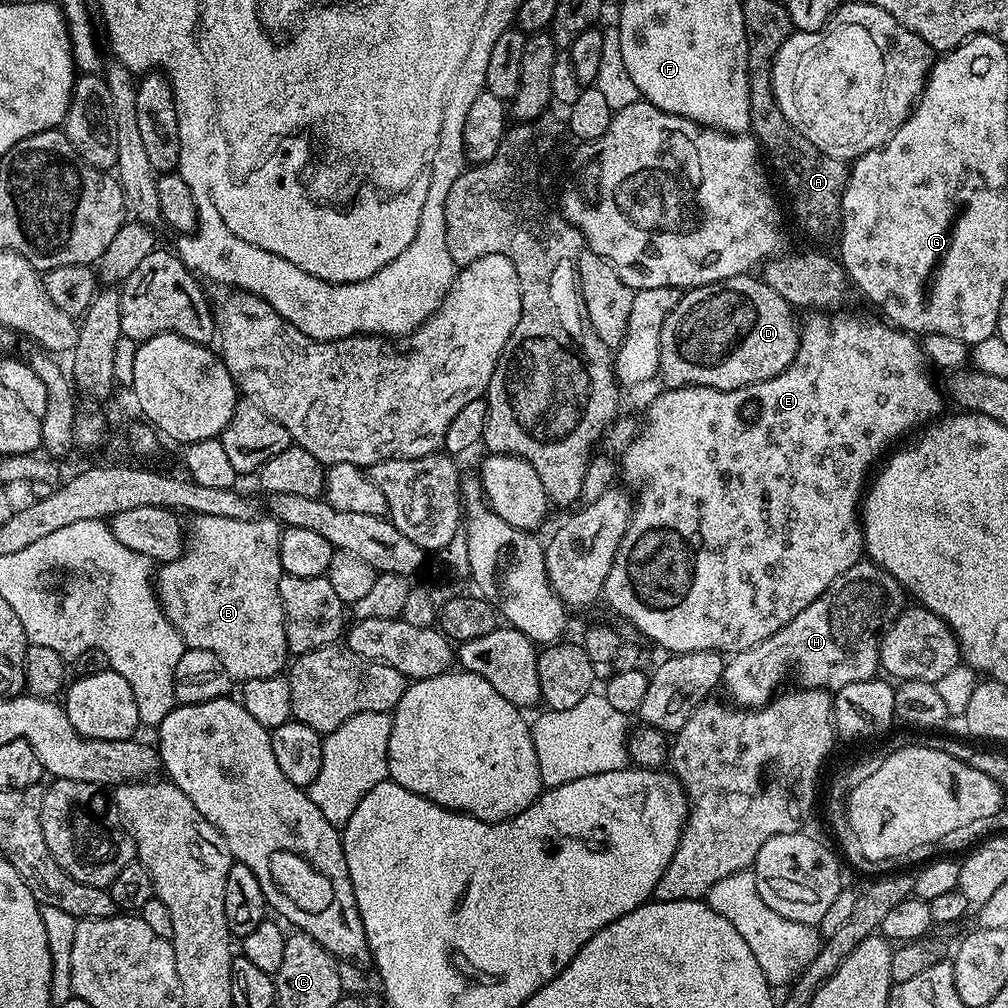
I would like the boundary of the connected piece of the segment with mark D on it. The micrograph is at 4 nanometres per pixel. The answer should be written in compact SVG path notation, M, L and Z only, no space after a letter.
M752 274L731 276L701 288L687 289L681 295L678 306L670 310L658 333L658 376L660 372L668 388L702 386L713 388L715 392L729 392L774 378L794 362L801 329L798 320L796 324L797 313L782 294L766 286L763 278L756 277L755 280L754 277Z

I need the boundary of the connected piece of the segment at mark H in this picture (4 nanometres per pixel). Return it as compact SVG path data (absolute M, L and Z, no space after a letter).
M862 558L854 566L850 566L850 570L838 574L838 578L834 578L834 582L830 582L824 593L814 602L810 602L810 606L806 606L806 610L802 610L798 618L786 622L786 626L770 634L766 642L758 642L758 646L750 650L731 653L724 662L723 691L726 690L732 695L733 705L755 710L763 708L781 691L780 683L787 678L788 672L793 672L803 687L825 690L835 690L850 686L850 682L873 679L880 668L882 629L895 620L905 607L906 593L898 581L871 560Z

